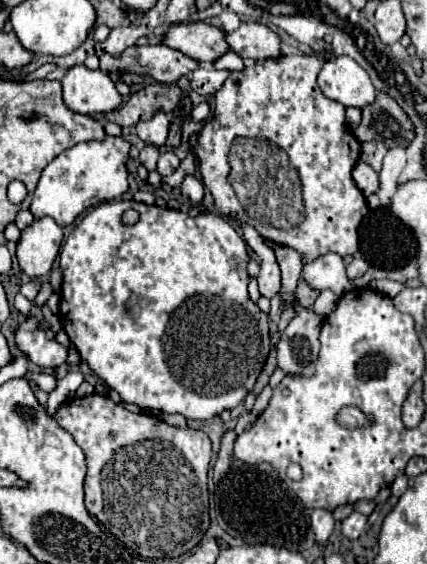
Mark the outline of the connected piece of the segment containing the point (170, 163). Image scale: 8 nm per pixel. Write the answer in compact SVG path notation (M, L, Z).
M170 150L162 152L160 158L158 158L158 172L160 172L160 176L170 176L178 168L178 164L180 164L180 160L178 160L178 156L174 152L170 152Z

